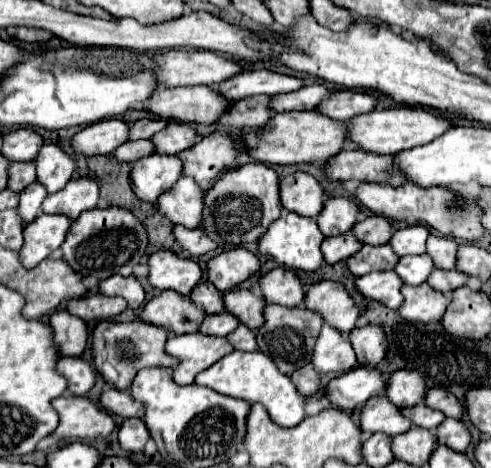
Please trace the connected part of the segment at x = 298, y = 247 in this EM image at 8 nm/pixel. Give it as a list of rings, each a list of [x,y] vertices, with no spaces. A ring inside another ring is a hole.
[[[284,211],[280,219],[276,219],[266,235],[260,237],[258,241],[258,251],[264,257],[272,257],[276,263],[292,267],[292,269],[302,269],[302,271],[318,271],[324,265],[324,257],[320,251],[320,245],[326,237],[318,229],[318,223],[310,217],[302,217],[290,211]]]

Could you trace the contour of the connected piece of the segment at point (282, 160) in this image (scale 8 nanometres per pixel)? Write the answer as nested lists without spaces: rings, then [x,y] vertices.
[[[306,111],[306,113],[276,113],[274,119],[264,127],[264,133],[258,137],[250,133],[244,137],[248,153],[268,165],[298,165],[298,163],[326,163],[344,149],[348,141],[348,127],[344,121],[330,119],[320,111]]]

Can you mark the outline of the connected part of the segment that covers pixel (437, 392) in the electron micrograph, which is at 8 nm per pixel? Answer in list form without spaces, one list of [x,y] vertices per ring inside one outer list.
[[[432,387],[424,401],[426,401],[426,405],[442,411],[446,417],[462,419],[462,415],[464,415],[464,403],[454,393],[450,393],[442,387]]]

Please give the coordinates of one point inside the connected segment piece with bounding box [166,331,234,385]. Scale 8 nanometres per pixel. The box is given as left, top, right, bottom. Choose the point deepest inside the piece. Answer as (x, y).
(196, 351)

